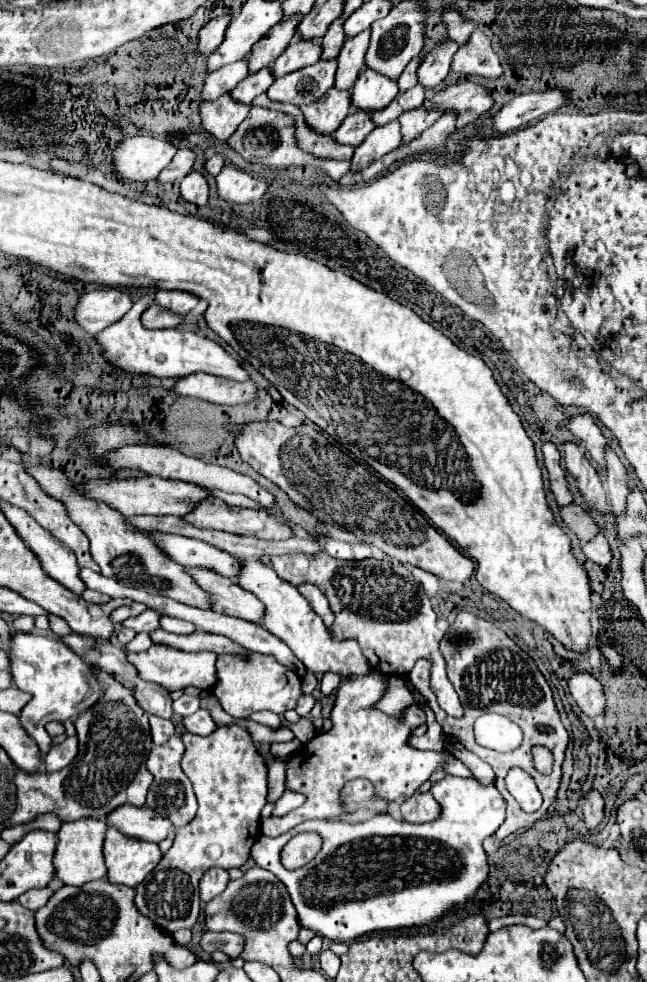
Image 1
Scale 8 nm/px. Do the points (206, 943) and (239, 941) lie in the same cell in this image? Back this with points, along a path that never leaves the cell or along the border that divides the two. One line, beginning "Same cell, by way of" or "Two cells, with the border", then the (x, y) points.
Same cell, by way of (233, 938)

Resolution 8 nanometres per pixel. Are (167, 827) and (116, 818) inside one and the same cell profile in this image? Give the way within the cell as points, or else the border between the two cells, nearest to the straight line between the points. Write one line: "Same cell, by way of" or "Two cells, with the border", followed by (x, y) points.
Same cell, by way of (142, 828)

